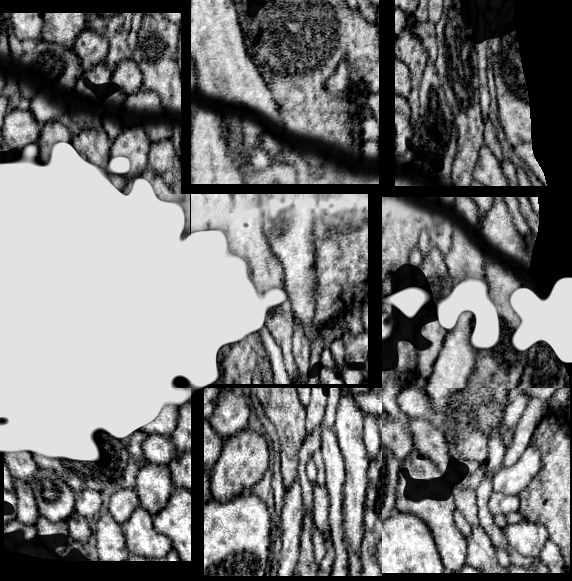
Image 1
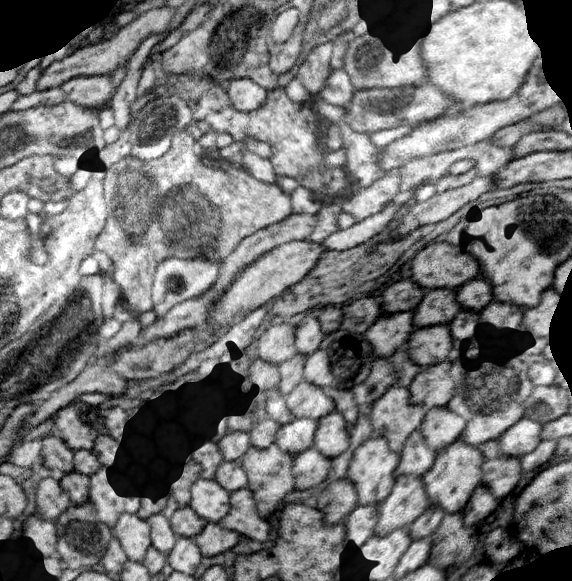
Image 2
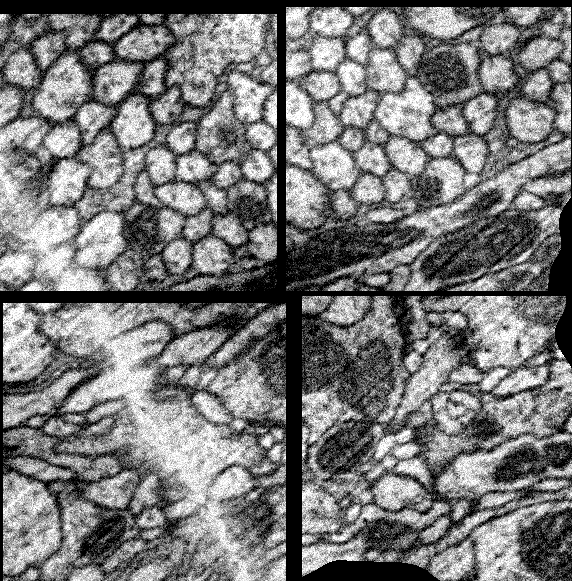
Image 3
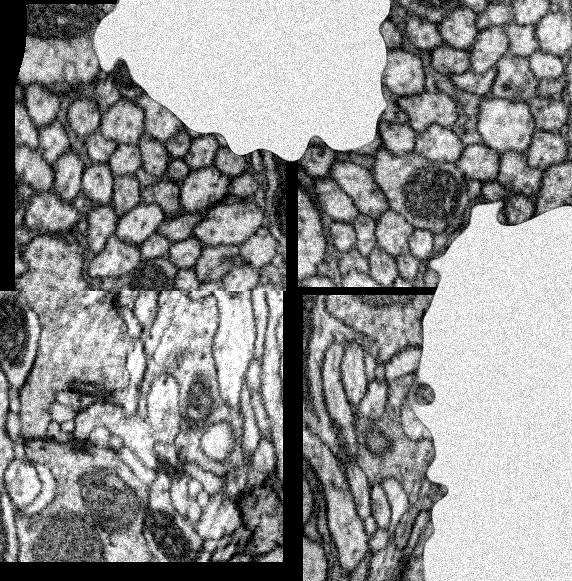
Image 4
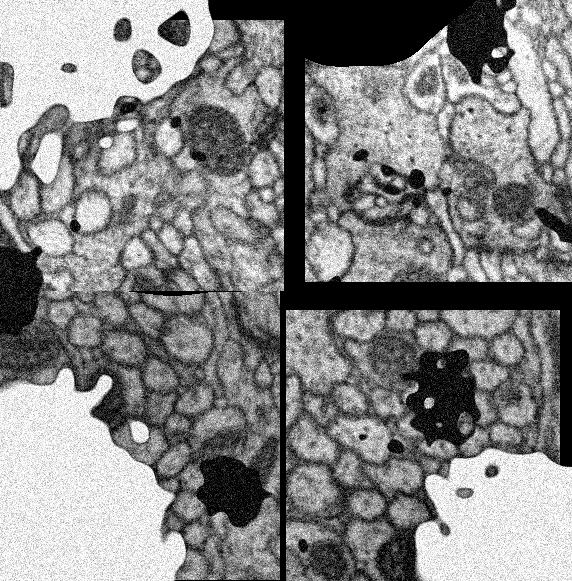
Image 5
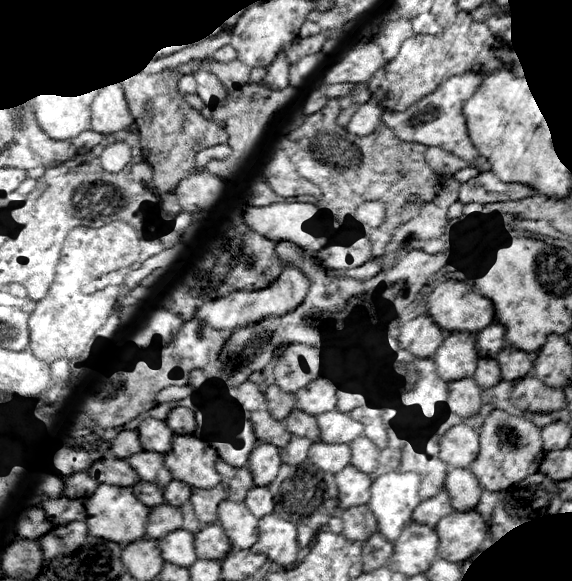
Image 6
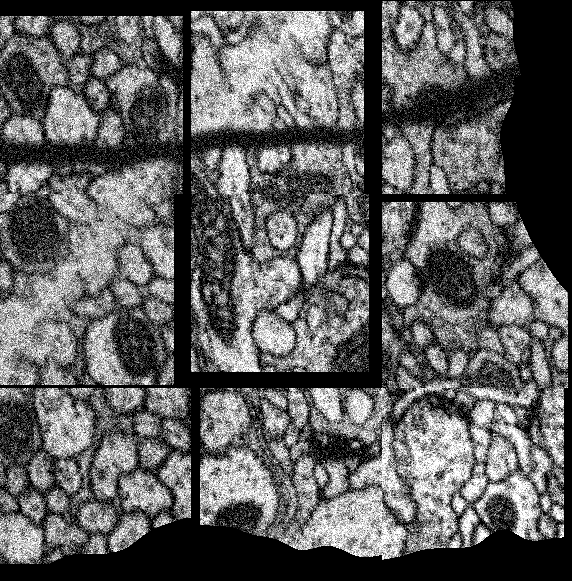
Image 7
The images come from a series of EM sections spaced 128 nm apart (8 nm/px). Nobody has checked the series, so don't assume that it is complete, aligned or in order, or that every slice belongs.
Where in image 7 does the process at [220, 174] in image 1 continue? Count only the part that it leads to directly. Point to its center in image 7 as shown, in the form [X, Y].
[272, 335]

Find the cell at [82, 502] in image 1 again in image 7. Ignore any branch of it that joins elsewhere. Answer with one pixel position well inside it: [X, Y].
[67, 474]

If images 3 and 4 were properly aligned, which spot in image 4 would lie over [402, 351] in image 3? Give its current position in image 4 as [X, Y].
[94, 452]

